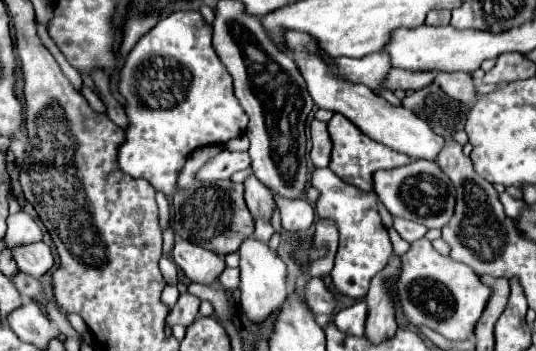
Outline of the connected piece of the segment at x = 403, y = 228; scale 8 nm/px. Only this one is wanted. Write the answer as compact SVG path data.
M394 219L394 229L400 233L402 239L414 243L416 239L424 237L426 235L426 227L420 225L420 223L414 223L414 221L404 221L404 219Z

